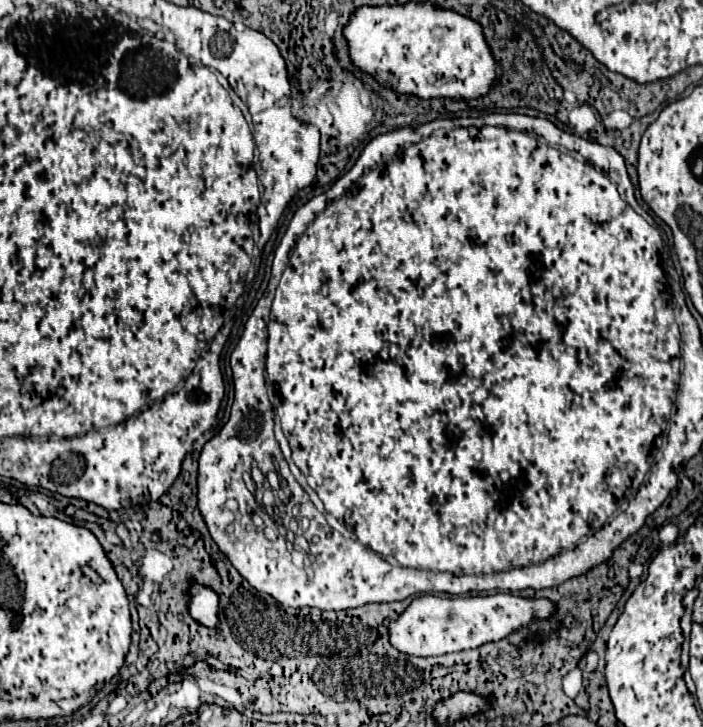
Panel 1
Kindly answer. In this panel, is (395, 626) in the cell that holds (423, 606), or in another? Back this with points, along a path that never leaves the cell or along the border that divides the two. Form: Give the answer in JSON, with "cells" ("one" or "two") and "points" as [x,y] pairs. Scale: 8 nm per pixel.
{"cells":"one","points":[[408,617]]}

